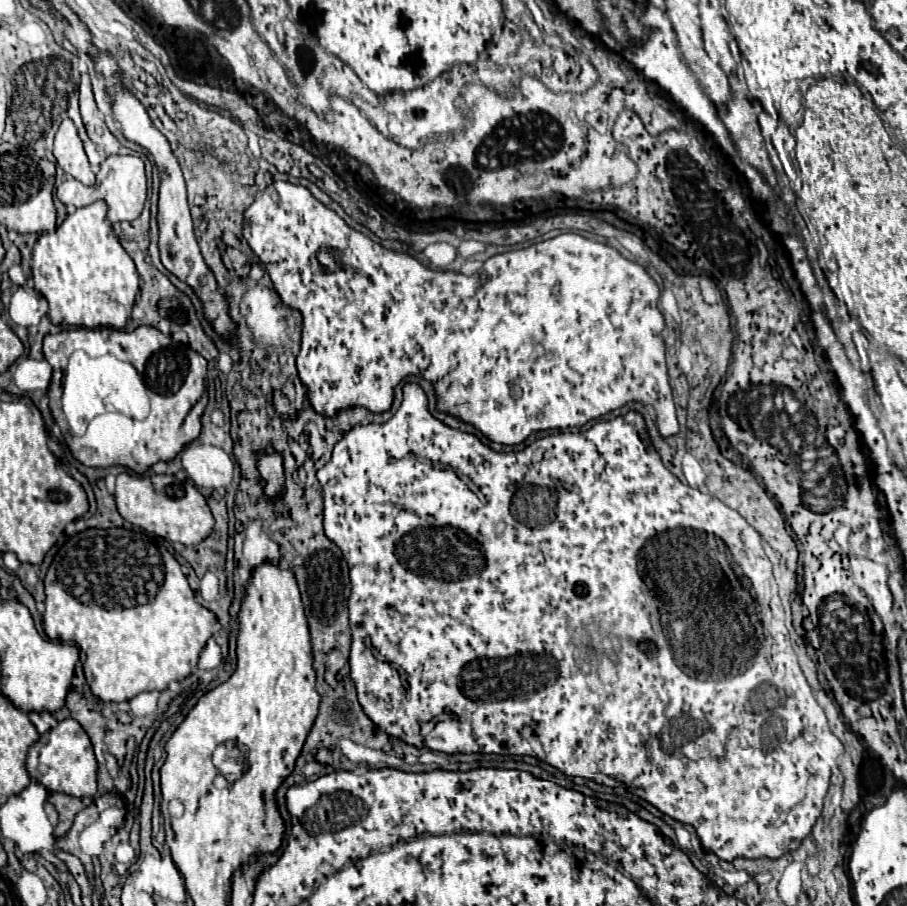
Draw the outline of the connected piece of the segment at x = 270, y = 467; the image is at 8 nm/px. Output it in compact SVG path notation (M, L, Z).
M262 454L258 456L258 468L262 478L266 480L266 496L278 496L284 484L284 468L280 454Z

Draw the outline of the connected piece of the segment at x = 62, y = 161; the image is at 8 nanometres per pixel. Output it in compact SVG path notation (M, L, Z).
M70 118L62 120L56 138L54 138L54 156L56 162L64 168L66 174L74 176L82 184L94 184L94 172L88 164L82 140Z

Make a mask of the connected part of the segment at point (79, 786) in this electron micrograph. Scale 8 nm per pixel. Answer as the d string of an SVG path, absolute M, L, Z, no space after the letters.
M66 718L56 724L56 728L42 734L28 750L26 758L28 774L42 782L50 792L64 792L70 796L94 796L96 794L96 758L92 750L92 742L88 734L82 730L82 726Z

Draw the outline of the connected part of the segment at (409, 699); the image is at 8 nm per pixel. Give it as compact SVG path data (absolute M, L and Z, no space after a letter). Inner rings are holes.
M404 384L402 394L404 398L400 408L386 424L354 426L352 430L344 432L342 440L338 440L332 450L330 462L318 470L318 482L322 480L320 486L324 494L324 530L326 536L342 550L350 568L350 677L356 686L358 702L364 714L382 732L416 746L418 750L430 748L444 754L528 754L558 768L566 776L590 778L604 786L626 786L632 794L650 802L670 818L694 826L702 846L726 862L736 858L780 858L786 852L796 850L802 840L810 836L814 822L822 814L822 802L830 786L830 774L838 756L844 752L844 746L830 732L826 716L814 700L814 694L798 666L790 644L790 634L784 626L784 610L780 604L778 586L772 576L770 560L764 554L760 534L738 512L722 504L718 498L682 484L662 464L660 454L650 442L644 416L638 412L630 410L624 416L598 422L586 432L538 438L520 452L496 452L482 444L474 434L450 428L436 420L428 410L426 392L418 384ZM680 526L708 530L722 538L734 560L752 580L756 614L752 615L752 596L746 606L746 614L754 632L750 636L736 636L734 657L722 676L716 672L710 676L706 674L706 678L696 678L684 674L676 666L670 642L662 632L657 602L655 598L647 597L648 588L636 566L640 548L648 538ZM755 624L761 624L761 632ZM398 668L406 678L408 690L402 686ZM428 724L432 726L428 734L422 736L422 726Z

